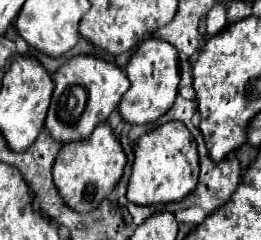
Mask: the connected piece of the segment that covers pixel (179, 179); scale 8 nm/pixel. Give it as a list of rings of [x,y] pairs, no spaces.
[[[167,122],[143,134],[135,146],[135,160],[129,176],[127,198],[133,204],[149,206],[183,200],[195,186],[199,176],[197,144],[191,132],[181,122]]]

